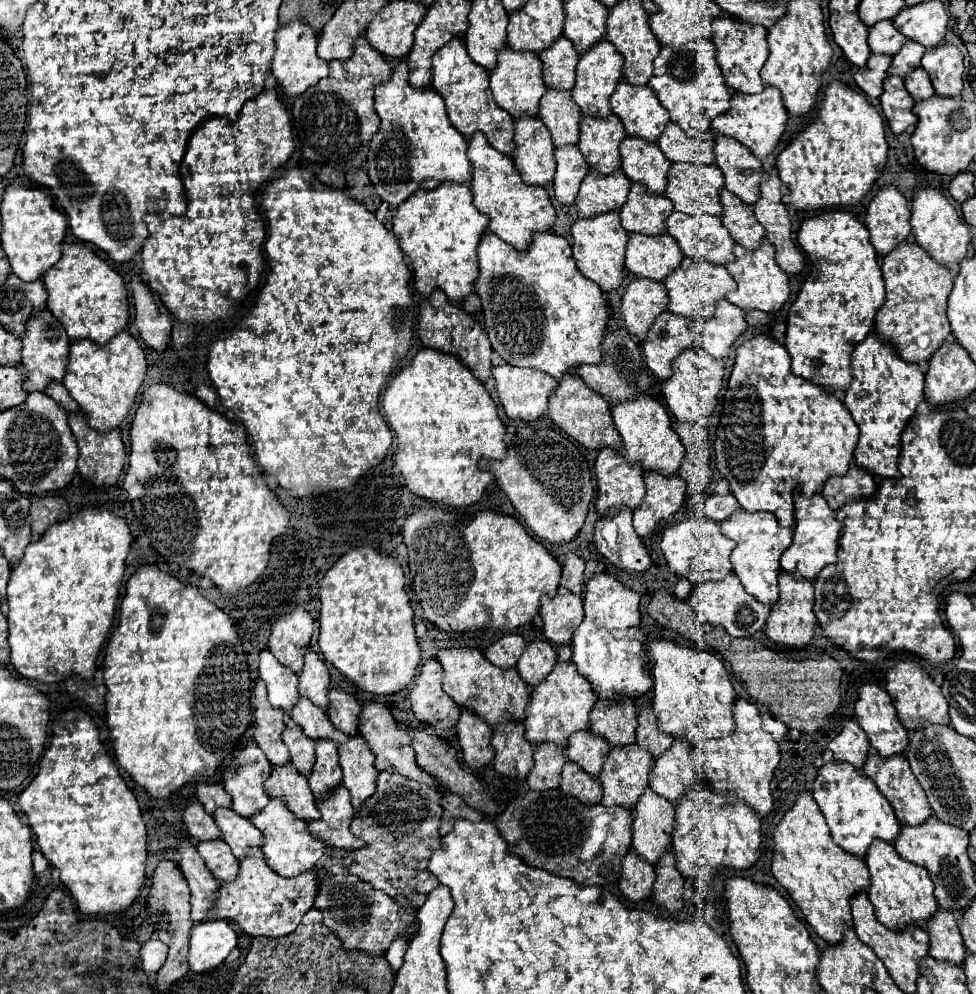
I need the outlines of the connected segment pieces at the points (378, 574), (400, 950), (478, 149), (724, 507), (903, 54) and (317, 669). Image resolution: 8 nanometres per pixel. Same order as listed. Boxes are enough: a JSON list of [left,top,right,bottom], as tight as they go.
[[318,545,420,695],[386,935,408,971],[468,131,556,251],[704,493,740,521],[888,41,926,77],[298,647,330,711]]

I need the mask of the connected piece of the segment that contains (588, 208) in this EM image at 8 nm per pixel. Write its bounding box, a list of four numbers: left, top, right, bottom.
[576,169,630,217]

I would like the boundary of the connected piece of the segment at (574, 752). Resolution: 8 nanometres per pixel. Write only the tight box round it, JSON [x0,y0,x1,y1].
[566,729,610,777]

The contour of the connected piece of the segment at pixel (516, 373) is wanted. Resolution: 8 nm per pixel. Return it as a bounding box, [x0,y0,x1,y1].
[492,363,558,421]

